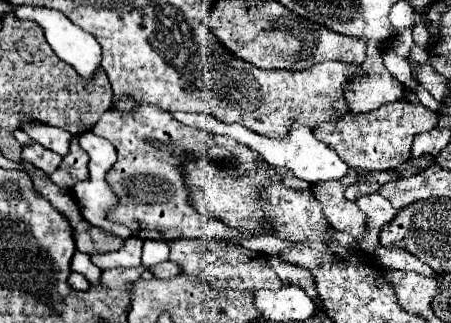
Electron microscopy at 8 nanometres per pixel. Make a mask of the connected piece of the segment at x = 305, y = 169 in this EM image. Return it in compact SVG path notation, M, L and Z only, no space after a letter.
M179 112L172 113L175 120L179 120L181 124L185 126L193 126L193 128L201 128L209 134L223 134L223 136L231 136L235 138L237 142L249 146L251 150L255 150L257 154L261 154L271 166L279 166L279 168L287 168L291 170L297 178L309 182L309 184L315 184L315 182L323 182L323 180L337 180L337 178L343 178L347 172L349 172L349 166L327 146L323 146L323 142L319 142L313 132L303 126L303 124L293 124L291 132L281 138L281 140L267 140L265 136L259 136L255 132L251 132L249 128L241 128L237 124L225 124L217 118L213 118L211 114L207 112Z

